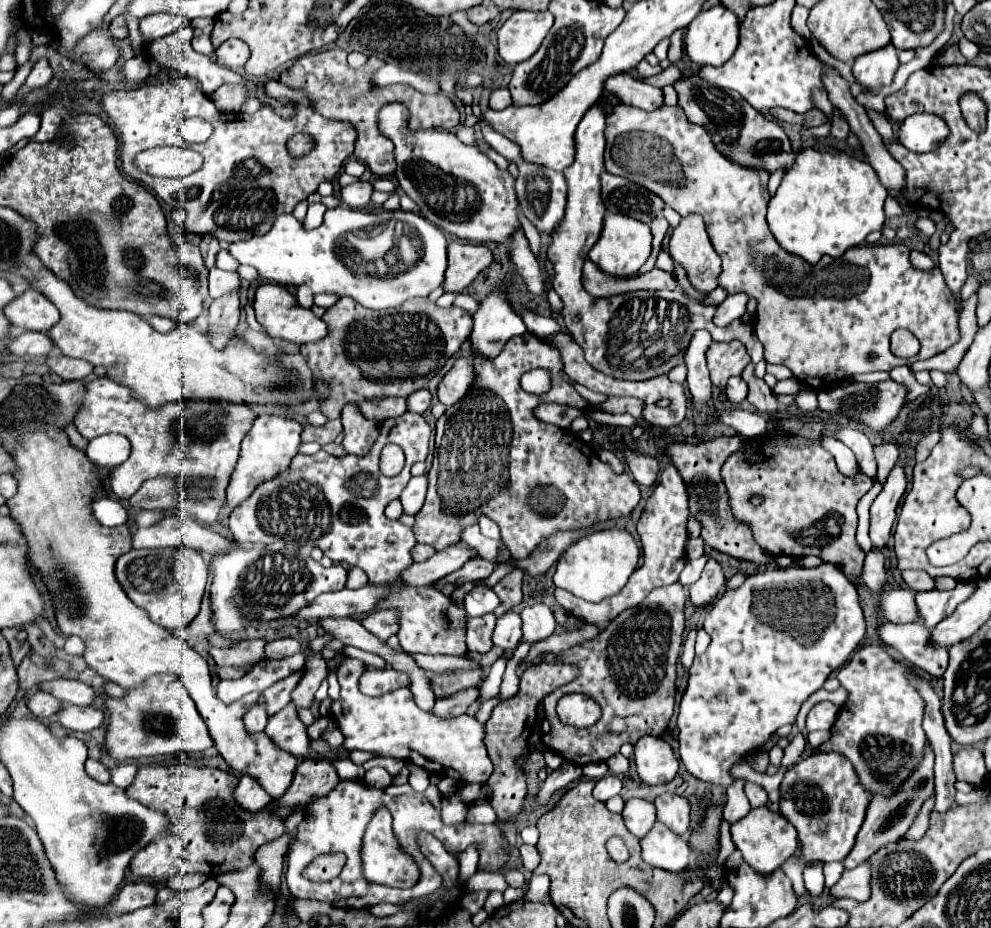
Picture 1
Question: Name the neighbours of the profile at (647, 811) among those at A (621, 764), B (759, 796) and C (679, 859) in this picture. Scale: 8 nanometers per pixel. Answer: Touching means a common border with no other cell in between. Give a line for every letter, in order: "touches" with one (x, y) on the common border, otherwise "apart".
A: apart
B: apart
C: touches (649, 831)

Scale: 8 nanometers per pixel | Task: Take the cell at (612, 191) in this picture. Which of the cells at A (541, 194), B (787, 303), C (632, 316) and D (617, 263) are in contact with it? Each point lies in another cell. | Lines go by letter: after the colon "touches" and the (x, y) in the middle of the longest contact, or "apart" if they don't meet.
A: apart
B: touches (638, 183)
C: touches (601, 191)
D: touches (629, 216)

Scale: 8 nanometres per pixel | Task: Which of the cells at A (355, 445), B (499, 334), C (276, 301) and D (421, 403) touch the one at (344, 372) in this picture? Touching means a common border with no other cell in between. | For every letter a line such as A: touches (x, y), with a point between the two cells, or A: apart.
A: touches (344, 405)
B: touches (472, 326)
C: touches (323, 337)
D: touches (413, 391)

